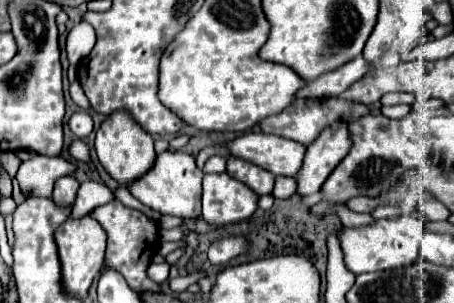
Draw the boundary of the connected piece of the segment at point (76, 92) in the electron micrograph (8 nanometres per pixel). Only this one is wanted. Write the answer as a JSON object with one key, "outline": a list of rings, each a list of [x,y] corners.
{"outline":[[[74,81],[74,83],[70,85],[70,97],[72,97],[72,101],[74,101],[78,107],[90,109],[90,103],[88,103],[88,99],[86,99],[86,95],[84,95],[84,91],[82,91],[82,87],[80,87],[78,81]]]}

